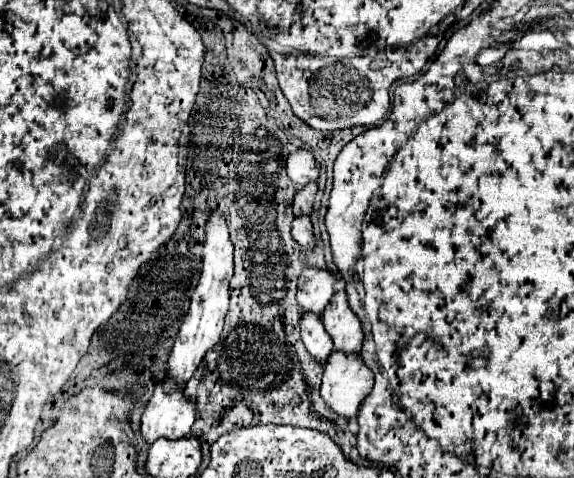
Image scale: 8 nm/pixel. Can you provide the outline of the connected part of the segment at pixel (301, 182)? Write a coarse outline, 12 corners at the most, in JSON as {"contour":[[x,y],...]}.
{"contour":[[308,150],[290,154],[286,168],[296,190],[316,182],[320,166]]}

